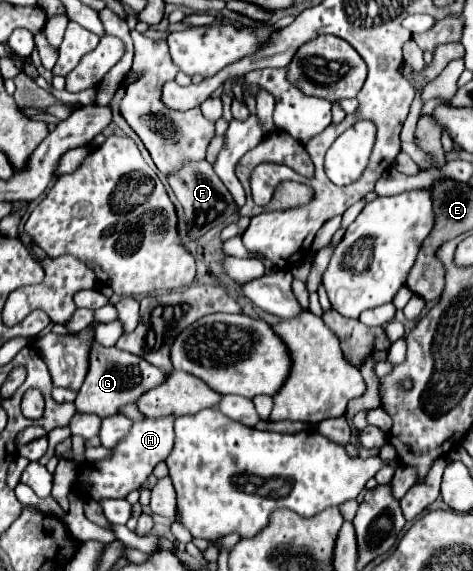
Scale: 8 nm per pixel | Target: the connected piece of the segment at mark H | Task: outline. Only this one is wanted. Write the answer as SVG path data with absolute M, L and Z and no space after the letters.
M173 414L165 416L165 418L143 418L143 420L133 420L133 426L129 430L129 434L125 438L121 438L115 446L113 446L113 454L109 458L97 460L93 464L83 462L77 468L77 480L75 480L75 490L83 492L87 498L93 500L105 500L105 498L125 498L129 492L139 490L147 476L153 472L153 468L159 462L165 462L167 456L173 450L173 440L175 440L175 432L173 432Z

